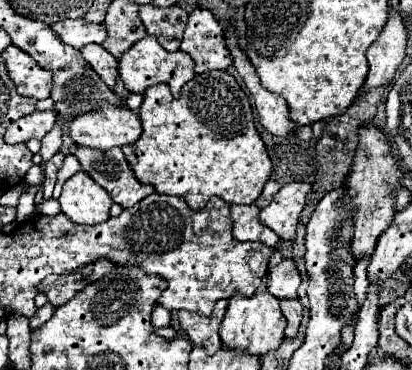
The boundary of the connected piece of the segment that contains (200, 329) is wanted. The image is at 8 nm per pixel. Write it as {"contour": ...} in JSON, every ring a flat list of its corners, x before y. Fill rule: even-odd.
{"contour":[[179,312,179,326,187,334,189,342,195,346,203,346,207,354,215,354,221,348,221,338,219,338,219,326,221,318,217,316,201,316,197,312]]}

